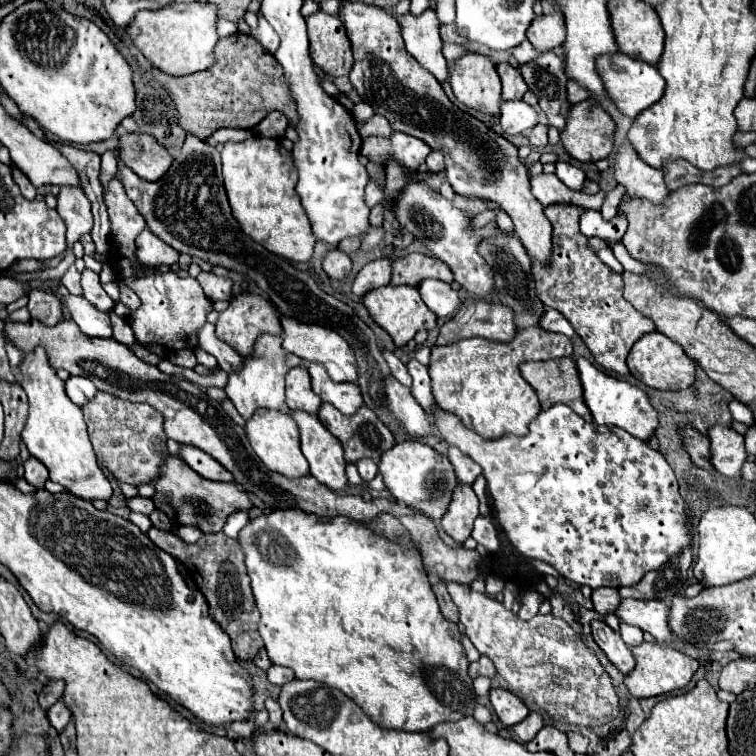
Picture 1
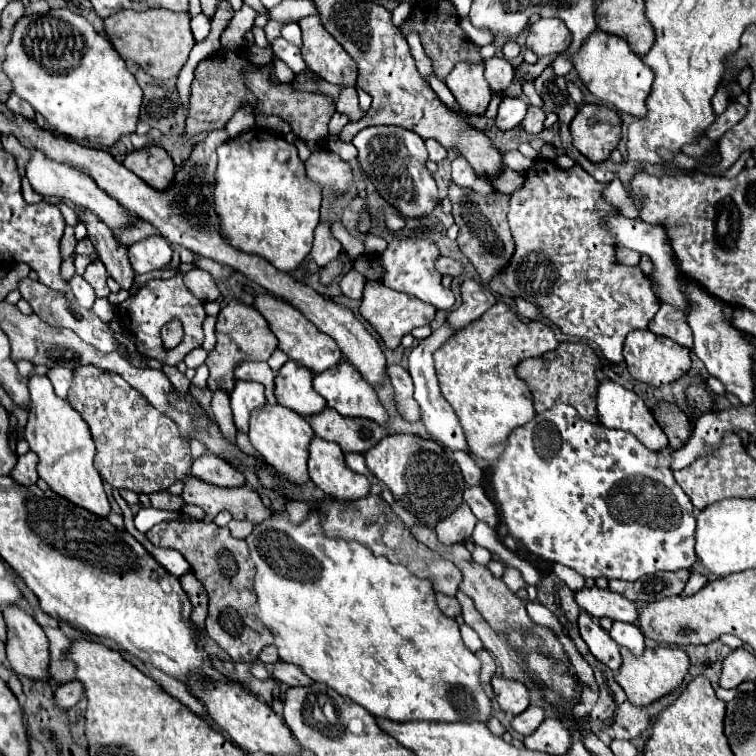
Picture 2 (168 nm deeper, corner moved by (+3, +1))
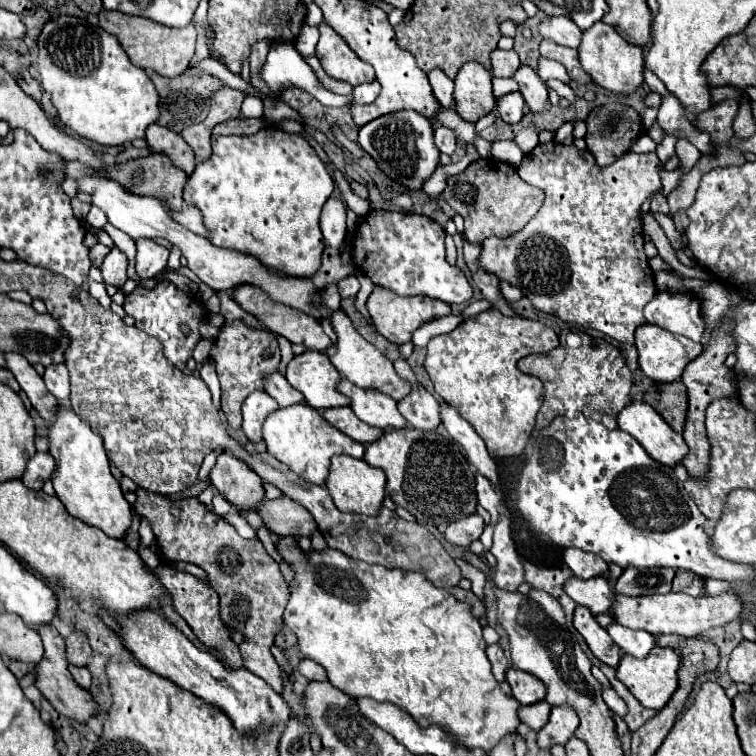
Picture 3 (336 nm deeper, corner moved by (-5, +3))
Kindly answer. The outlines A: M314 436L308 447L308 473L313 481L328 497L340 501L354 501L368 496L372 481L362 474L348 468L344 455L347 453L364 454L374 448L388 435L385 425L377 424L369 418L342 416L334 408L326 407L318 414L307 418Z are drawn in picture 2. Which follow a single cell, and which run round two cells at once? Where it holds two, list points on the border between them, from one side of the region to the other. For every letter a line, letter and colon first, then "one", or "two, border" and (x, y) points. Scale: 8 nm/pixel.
A: two, border (314, 435), (317, 434), (334, 441), (344, 454)

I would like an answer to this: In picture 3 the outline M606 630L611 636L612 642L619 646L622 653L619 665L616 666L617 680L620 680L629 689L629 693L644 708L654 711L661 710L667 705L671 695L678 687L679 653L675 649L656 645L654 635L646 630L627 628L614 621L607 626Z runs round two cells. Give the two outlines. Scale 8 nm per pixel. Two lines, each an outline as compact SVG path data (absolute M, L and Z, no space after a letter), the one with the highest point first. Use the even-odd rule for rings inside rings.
M612 622L606 628L612 642L619 646L622 655L631 655L637 659L646 658L649 651L656 646L654 635L646 630L636 630Z
M656 645L643 659L622 655L619 665L616 666L615 676L629 689L629 693L637 699L640 705L659 711L667 705L671 695L677 690L679 665L680 655L675 649Z

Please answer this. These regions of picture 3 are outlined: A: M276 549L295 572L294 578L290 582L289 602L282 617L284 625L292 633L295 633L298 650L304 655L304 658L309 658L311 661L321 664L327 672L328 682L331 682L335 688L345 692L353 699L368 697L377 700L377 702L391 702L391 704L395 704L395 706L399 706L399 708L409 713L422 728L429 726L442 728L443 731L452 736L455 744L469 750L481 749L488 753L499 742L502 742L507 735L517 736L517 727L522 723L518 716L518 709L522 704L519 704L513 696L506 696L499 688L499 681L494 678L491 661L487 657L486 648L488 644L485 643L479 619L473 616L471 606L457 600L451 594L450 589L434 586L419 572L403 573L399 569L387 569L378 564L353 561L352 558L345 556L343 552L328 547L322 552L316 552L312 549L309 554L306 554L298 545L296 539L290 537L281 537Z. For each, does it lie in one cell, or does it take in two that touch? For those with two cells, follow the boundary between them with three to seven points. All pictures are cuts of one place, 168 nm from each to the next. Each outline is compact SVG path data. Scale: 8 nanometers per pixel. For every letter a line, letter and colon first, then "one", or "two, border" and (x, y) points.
A: one

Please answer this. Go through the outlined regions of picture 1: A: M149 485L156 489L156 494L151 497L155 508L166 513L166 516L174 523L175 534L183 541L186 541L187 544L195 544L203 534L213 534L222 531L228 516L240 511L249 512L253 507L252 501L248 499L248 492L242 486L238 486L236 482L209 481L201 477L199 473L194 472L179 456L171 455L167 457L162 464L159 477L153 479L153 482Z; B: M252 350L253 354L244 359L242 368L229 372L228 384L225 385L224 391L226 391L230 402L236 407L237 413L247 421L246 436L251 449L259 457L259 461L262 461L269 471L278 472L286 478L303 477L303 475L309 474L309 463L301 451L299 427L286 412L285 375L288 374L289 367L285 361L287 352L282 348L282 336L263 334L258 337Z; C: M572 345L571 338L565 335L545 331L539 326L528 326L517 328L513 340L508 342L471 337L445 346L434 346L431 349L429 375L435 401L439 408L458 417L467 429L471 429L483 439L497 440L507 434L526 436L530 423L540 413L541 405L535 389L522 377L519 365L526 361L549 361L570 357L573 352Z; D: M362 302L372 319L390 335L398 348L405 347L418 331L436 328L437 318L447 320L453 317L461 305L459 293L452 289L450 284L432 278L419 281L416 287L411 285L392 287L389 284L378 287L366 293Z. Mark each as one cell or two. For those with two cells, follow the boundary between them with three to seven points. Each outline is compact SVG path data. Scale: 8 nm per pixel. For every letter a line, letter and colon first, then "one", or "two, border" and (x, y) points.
A: two, border (175, 527), (181, 524), (190, 525), (198, 528), (203, 533)
B: two, border (285, 411), (261, 407), (247, 421)
C: one
D: two, border (416, 287), (420, 300), (437, 317)

